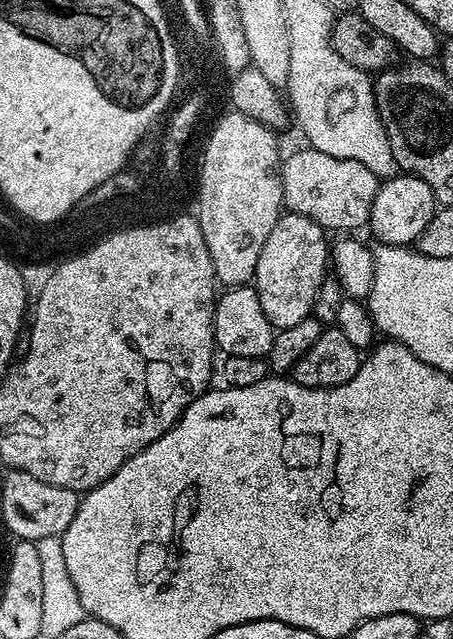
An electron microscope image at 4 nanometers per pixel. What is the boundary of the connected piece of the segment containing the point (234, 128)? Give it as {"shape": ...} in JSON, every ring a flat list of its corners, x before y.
{"shape":[[232,110,230,114,220,114,219,124,210,128,205,139,207,148,203,151,203,161,198,164,203,179,199,228,213,261,215,282,227,289,245,287,254,280,257,257,261,257,261,249,269,233,273,233,273,225,277,225,284,210,283,185,279,182,281,154,279,155,279,143,275,140,276,132,272,128,262,127,257,121,253,121,253,117,245,117,239,111]]}

